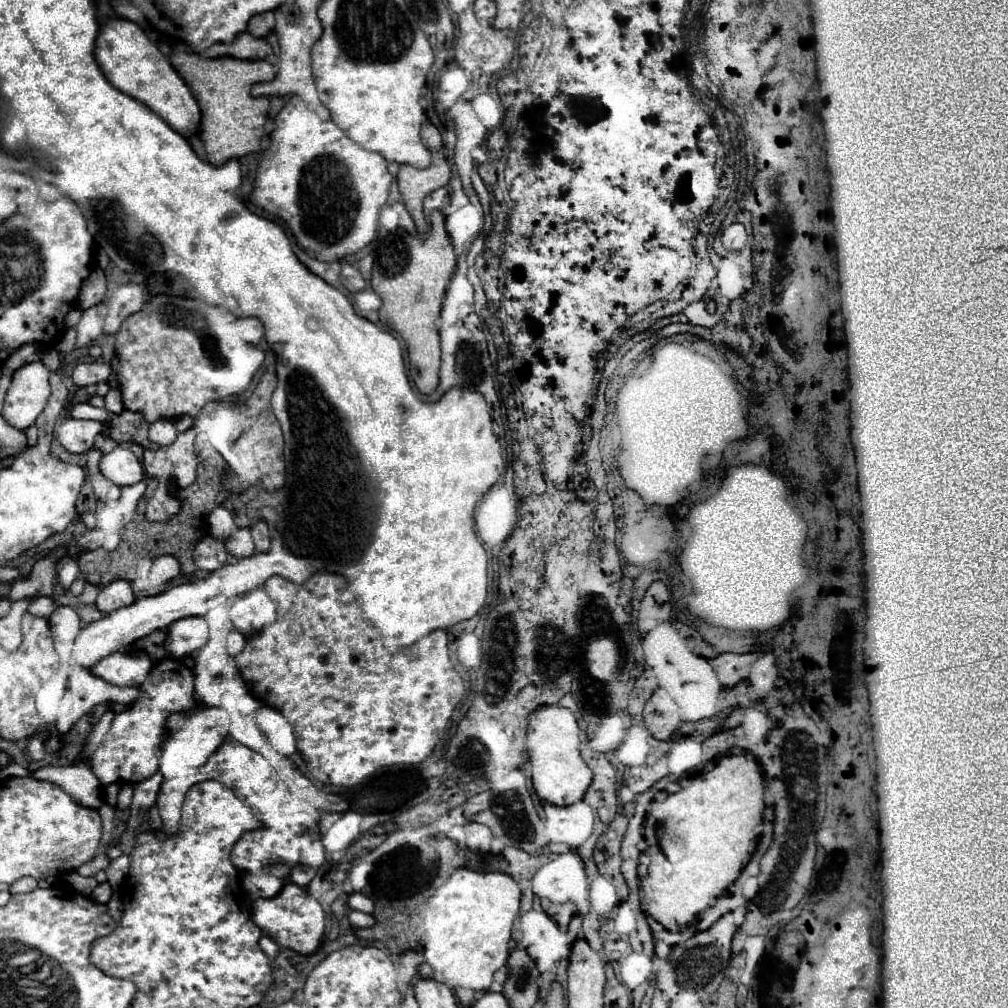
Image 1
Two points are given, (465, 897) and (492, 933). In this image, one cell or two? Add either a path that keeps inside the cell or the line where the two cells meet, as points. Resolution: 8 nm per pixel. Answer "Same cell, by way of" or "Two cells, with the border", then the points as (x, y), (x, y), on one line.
Same cell, by way of (485, 911)

